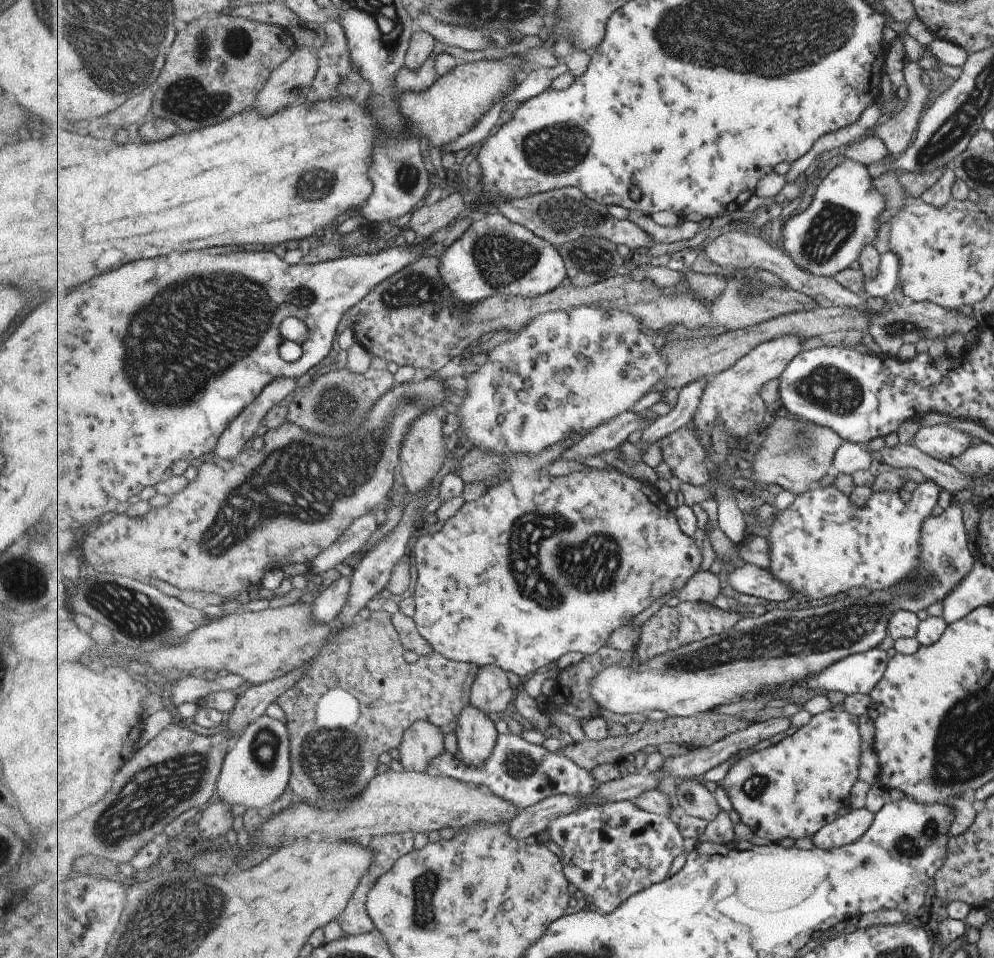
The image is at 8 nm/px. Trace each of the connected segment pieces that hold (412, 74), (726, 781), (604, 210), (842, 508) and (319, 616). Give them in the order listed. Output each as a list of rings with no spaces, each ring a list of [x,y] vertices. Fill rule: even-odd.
[[[435,42],[431,56],[418,69],[405,66],[395,75],[394,85],[401,91],[424,91],[429,88],[437,78],[435,74],[435,57],[444,52],[443,44]]]
[[[826,710],[811,716],[808,723],[781,742],[739,759],[729,768],[721,784],[734,810],[755,835],[767,838],[771,843],[785,838],[799,840],[805,836],[814,837],[822,826],[835,818],[855,782],[861,754],[859,746],[861,740],[857,734],[857,717],[841,710]]]
[[[563,187],[546,193],[539,193],[524,199],[510,199],[503,201],[496,199],[490,203],[509,220],[522,224],[532,230],[539,238],[549,244],[562,247],[569,241],[577,240],[583,235],[601,237],[618,245],[637,248],[650,248],[655,242],[651,234],[642,229],[637,223],[628,219],[619,221],[609,214],[607,206],[587,198],[577,187]]]
[[[926,479],[924,482],[917,483],[917,487],[911,492],[911,499],[907,504],[904,504],[899,497],[898,492],[884,491],[879,493],[871,493],[871,498],[867,500],[867,504],[864,504],[861,508],[853,505],[848,497],[839,494],[836,488],[831,484],[826,488],[818,488],[818,482],[806,493],[797,495],[793,504],[788,506],[783,512],[775,517],[775,522],[771,526],[771,532],[767,537],[769,541],[770,551],[770,565],[767,567],[777,578],[783,579],[785,582],[791,583],[798,592],[798,596],[807,598],[806,600],[819,600],[821,598],[831,598],[835,596],[837,592],[847,592],[851,586],[864,586],[870,592],[878,591],[881,589],[889,588],[893,584],[897,584],[899,581],[904,582],[906,574],[909,574],[918,565],[918,540],[920,533],[921,521],[930,515],[931,508],[935,506],[937,502],[937,496],[942,491],[942,488],[935,484],[932,480]]]
[[[354,571],[352,572],[352,575],[350,577],[345,577],[345,576],[340,575],[340,577],[335,582],[331,583],[330,586],[328,588],[326,588],[323,592],[321,592],[321,594],[318,596],[318,598],[313,601],[314,621],[316,623],[329,623],[329,622],[333,622],[333,620],[335,620],[335,617],[337,616],[337,614],[339,614],[339,610],[341,610],[341,608],[343,608],[343,606],[345,606],[345,604],[347,604],[347,601],[350,599],[350,594],[352,591],[352,576],[353,576],[353,574],[354,574]]]

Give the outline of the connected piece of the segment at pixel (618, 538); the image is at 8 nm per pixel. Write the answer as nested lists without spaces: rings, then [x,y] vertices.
[[[548,465],[527,474],[516,472],[505,479],[498,479],[495,485],[487,488],[485,494],[479,499],[464,503],[438,531],[433,534],[427,533],[412,542],[418,570],[413,597],[415,602],[413,617],[423,638],[430,642],[435,651],[447,655],[447,658],[473,663],[480,668],[485,665],[497,665],[504,671],[514,672],[518,676],[527,676],[549,664],[555,664],[567,652],[580,652],[584,657],[593,656],[603,645],[609,644],[611,635],[619,627],[637,618],[641,612],[645,612],[651,604],[655,604],[669,592],[681,590],[687,584],[687,580],[699,570],[703,562],[703,554],[695,546],[695,538],[681,530],[675,509],[669,507],[663,499],[663,494],[659,495],[649,483],[640,482],[615,470],[615,467],[605,469],[586,467],[584,470],[567,475],[550,476]]]

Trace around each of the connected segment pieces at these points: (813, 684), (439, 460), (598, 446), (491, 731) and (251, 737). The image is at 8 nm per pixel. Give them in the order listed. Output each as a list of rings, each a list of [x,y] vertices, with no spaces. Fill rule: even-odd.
[[[873,648],[834,662],[833,665],[816,674],[815,678],[807,679],[802,683],[785,683],[782,686],[799,685],[812,689],[820,688],[829,692],[838,690],[846,695],[853,694],[853,692],[867,695],[883,676],[887,661],[882,648]]]
[[[431,409],[429,413],[422,415],[413,425],[410,434],[406,437],[402,446],[400,472],[404,479],[404,484],[411,493],[417,494],[423,490],[441,472],[445,458],[447,458],[447,449],[450,448],[450,440],[443,434],[442,412]]]
[[[625,411],[591,431],[583,440],[560,454],[559,458],[575,460],[577,456],[587,457],[601,454],[605,450],[618,449],[637,430],[646,430],[657,414],[646,419],[641,413]]]
[[[471,704],[460,712],[454,732],[461,758],[473,766],[481,766],[491,756],[500,735],[487,713]]]
[[[267,714],[248,725],[229,750],[218,778],[217,797],[231,804],[263,808],[275,802],[286,790],[292,775],[288,726]]]

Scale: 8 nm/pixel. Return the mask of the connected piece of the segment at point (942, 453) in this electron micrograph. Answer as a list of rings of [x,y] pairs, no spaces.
[[[923,425],[912,438],[917,450],[942,463],[948,463],[977,442],[967,434],[943,425]]]

